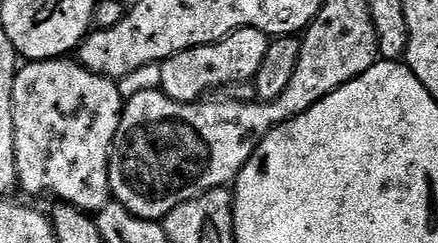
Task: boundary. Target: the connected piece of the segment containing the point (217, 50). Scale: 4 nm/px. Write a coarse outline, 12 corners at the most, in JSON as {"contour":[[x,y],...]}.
{"contour":[[243,28],[160,63],[176,102],[252,82],[270,35]]}

